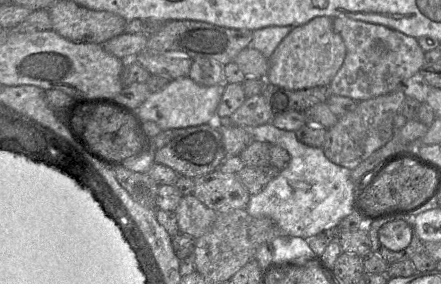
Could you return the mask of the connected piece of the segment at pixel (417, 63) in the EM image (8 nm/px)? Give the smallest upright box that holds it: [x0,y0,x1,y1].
[328,16,425,101]

